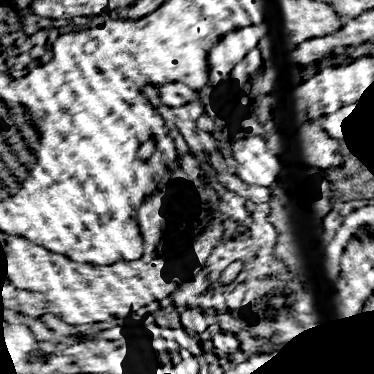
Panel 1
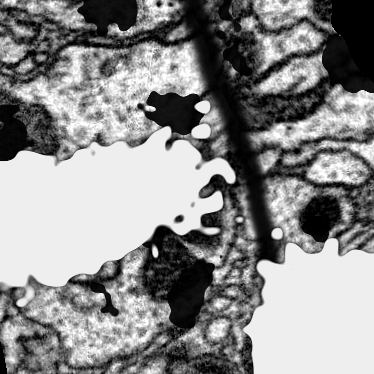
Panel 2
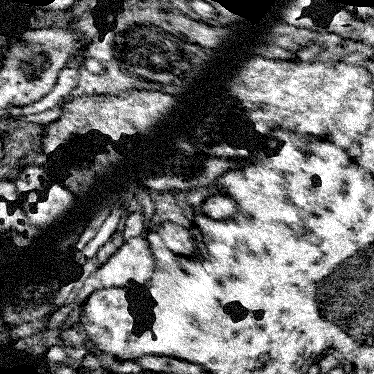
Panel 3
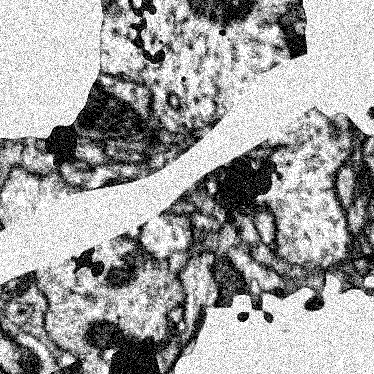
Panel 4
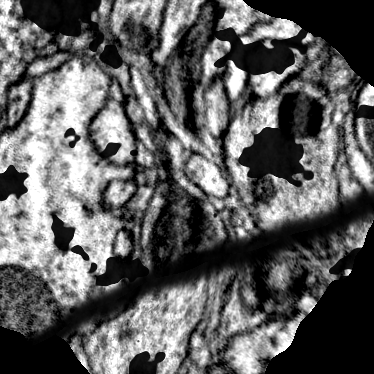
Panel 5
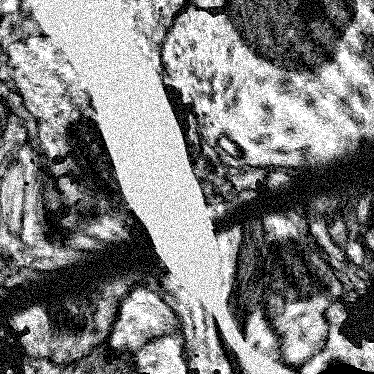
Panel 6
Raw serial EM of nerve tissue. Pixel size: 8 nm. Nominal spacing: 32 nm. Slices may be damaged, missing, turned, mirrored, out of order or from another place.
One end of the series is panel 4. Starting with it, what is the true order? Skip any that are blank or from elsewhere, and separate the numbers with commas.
4, 1, 6, 3, 2, 5

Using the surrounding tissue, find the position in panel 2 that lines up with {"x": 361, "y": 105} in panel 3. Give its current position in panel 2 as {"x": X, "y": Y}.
{"x": 68, "y": 329}

